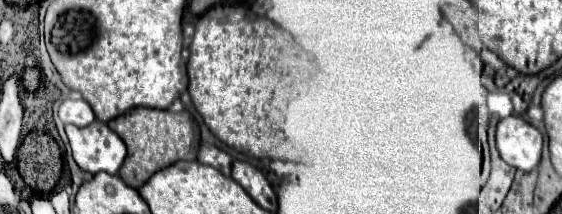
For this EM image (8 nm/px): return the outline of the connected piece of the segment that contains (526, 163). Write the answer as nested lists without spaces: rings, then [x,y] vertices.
[[[508,116],[496,126],[496,148],[506,164],[530,172],[542,156],[542,134],[526,120]]]

